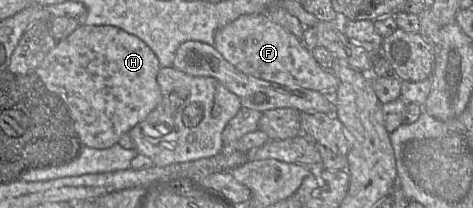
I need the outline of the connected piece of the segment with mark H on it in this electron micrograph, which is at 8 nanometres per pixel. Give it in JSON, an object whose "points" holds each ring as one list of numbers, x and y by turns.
{"points":[[79,24,79,26,68,37,57,42,56,46,46,55,42,63,35,69,35,73,49,91,59,95,67,104,82,147,107,149,118,143,120,137,124,133,128,133,136,124,143,121,161,102,162,94,157,83,157,74,160,68,161,66,156,54,137,36,129,34,116,26]]}

